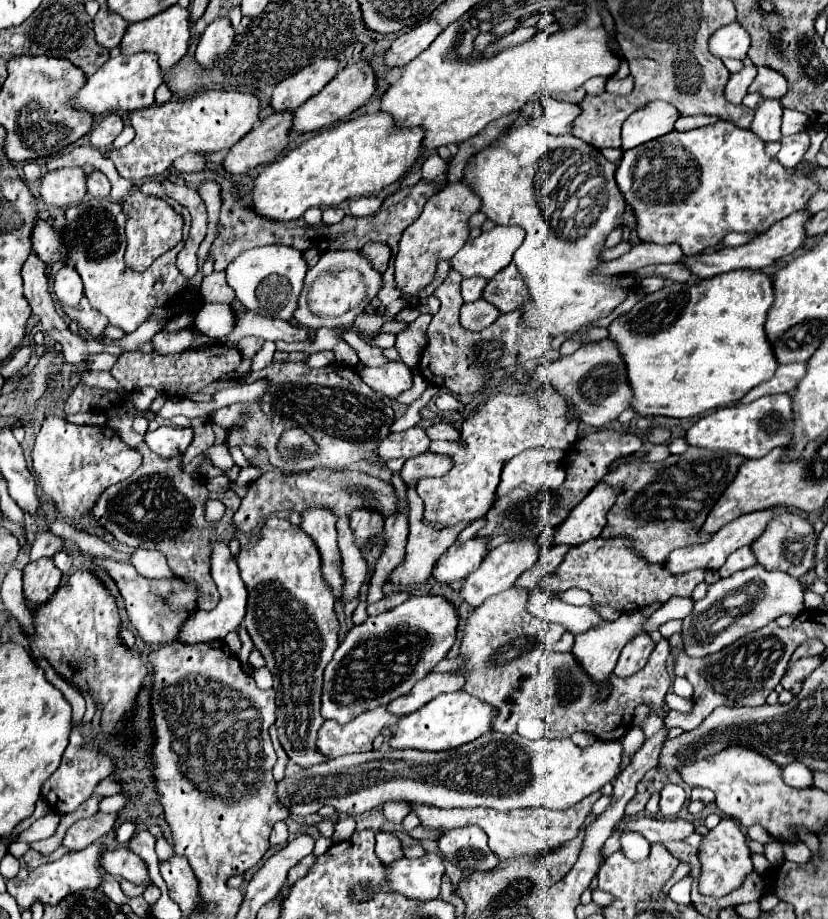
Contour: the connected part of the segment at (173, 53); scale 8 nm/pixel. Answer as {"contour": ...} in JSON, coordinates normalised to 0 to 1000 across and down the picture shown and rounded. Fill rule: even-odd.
{"contour":[[[208,5],[205,10],[200,10],[198,14],[191,14],[181,21],[174,21],[174,23],[167,23],[167,25],[159,25],[145,47],[147,51],[147,58],[150,60],[159,60],[159,58],[167,58],[167,55],[186,55],[191,58],[193,62],[193,73],[198,77],[203,77],[210,69],[215,69],[225,55],[227,55],[227,45],[229,45],[229,14],[227,10],[217,8],[217,5]]]}

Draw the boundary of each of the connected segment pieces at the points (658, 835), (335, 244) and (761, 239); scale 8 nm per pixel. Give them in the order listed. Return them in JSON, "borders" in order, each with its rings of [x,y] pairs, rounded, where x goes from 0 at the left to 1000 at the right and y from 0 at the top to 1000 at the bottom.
{"borders":[[[[771,889],[766,893],[756,893],[749,898],[754,904],[771,904],[785,917],[807,917],[807,915],[824,915],[838,906],[838,898],[826,891],[800,893],[790,889]]],[[[208,184],[205,188],[213,189],[213,193],[220,193],[225,195],[225,201],[232,201],[236,208],[239,208],[239,201],[249,195],[261,195],[268,199],[268,230],[266,230],[266,249],[263,249],[263,258],[254,271],[256,280],[258,280],[258,291],[266,295],[266,293],[273,293],[273,288],[278,284],[283,284],[292,273],[302,271],[302,269],[314,269],[314,267],[324,267],[324,264],[345,264],[350,269],[357,269],[362,273],[370,273],[374,269],[382,269],[386,271],[386,275],[394,275],[394,273],[411,273],[411,271],[420,271],[420,273],[430,273],[430,271],[437,271],[442,264],[447,262],[461,262],[466,264],[472,271],[472,282],[469,287],[469,292],[461,297],[461,312],[458,316],[455,323],[459,323],[459,328],[466,332],[469,336],[469,343],[473,345],[476,341],[483,341],[486,334],[488,334],[488,328],[483,328],[483,321],[478,317],[478,308],[476,308],[476,283],[481,274],[481,262],[483,262],[483,256],[486,251],[507,236],[510,232],[510,225],[512,221],[517,219],[517,214],[522,214],[524,210],[529,210],[531,206],[539,203],[541,195],[536,195],[534,199],[519,199],[514,195],[505,197],[502,201],[495,201],[495,203],[486,203],[481,206],[476,212],[466,214],[459,230],[449,236],[425,236],[425,234],[418,234],[411,243],[406,245],[391,245],[391,243],[384,243],[379,247],[374,245],[367,245],[365,238],[355,238],[355,240],[348,240],[348,243],[338,243],[338,240],[329,240],[324,236],[314,236],[307,227],[304,227],[304,221],[300,219],[297,212],[290,212],[290,208],[285,206],[285,201],[278,197],[275,188],[273,186],[258,186],[258,184],[251,184],[251,186],[242,186],[242,188],[217,188],[213,184]]],[[[966,227],[966,230],[942,238],[928,251],[913,256],[908,262],[903,262],[894,269],[874,269],[865,275],[855,275],[855,277],[826,280],[824,286],[831,288],[838,297],[838,301],[845,301],[845,304],[857,304],[862,299],[870,299],[870,297],[877,297],[877,295],[889,295],[889,293],[923,293],[923,291],[932,288],[937,282],[942,282],[947,277],[954,277],[957,273],[961,273],[971,264],[971,260],[976,258],[971,247],[976,245],[978,238],[981,238],[981,232],[976,227]]]]}

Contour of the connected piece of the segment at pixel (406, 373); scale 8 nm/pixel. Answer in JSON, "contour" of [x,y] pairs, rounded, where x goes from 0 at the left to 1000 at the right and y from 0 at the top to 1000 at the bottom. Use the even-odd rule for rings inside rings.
{"contour":[[[476,393],[464,399],[442,399],[432,408],[444,421],[469,434],[478,434],[483,428],[498,421],[498,404],[486,393]]]}

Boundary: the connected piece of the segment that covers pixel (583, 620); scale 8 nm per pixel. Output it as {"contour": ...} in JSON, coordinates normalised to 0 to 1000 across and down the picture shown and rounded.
{"contour":[[[650,641],[650,643],[640,645],[638,665],[643,669],[652,671],[655,676],[681,680],[693,691],[705,689],[717,680],[732,678],[732,674],[725,671],[725,667],[720,663],[715,663],[715,661],[693,661],[693,658],[679,656],[676,652],[662,647],[657,641]]]}

